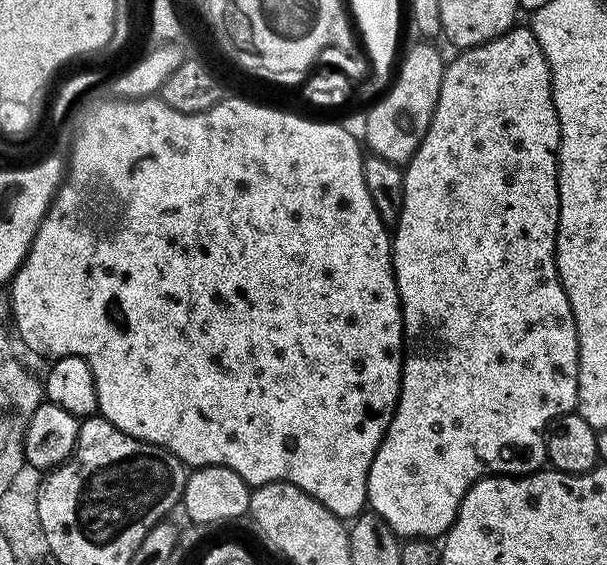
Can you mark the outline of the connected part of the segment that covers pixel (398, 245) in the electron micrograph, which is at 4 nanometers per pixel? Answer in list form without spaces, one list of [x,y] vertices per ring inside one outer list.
[[[515,26],[508,29],[503,36],[497,36],[494,40],[484,42],[475,48],[467,48],[457,53],[454,61],[445,65],[440,86],[440,98],[436,102],[436,110],[432,114],[432,122],[411,158],[405,165],[404,171],[404,198],[402,208],[398,212],[398,223],[392,232],[392,259],[394,262],[394,280],[398,283],[398,297],[402,303],[402,330],[404,344],[408,351],[402,361],[402,389],[398,395],[398,405],[394,407],[394,417],[390,420],[388,430],[382,439],[382,445],[376,450],[372,466],[368,470],[368,486],[366,498],[369,511],[375,512],[399,538],[442,538],[447,530],[454,525],[456,514],[460,510],[460,502],[464,494],[478,480],[486,476],[521,476],[539,471],[547,463],[546,459],[546,430],[551,420],[563,416],[566,412],[572,412],[578,406],[578,339],[576,338],[576,318],[572,314],[572,306],[568,302],[568,294],[562,285],[562,279],[558,276],[558,263],[556,262],[556,238],[558,237],[558,215],[560,214],[560,198],[558,197],[558,144],[560,143],[560,122],[556,114],[556,106],[550,89],[550,67],[540,50],[540,42],[536,34],[529,26]]]

